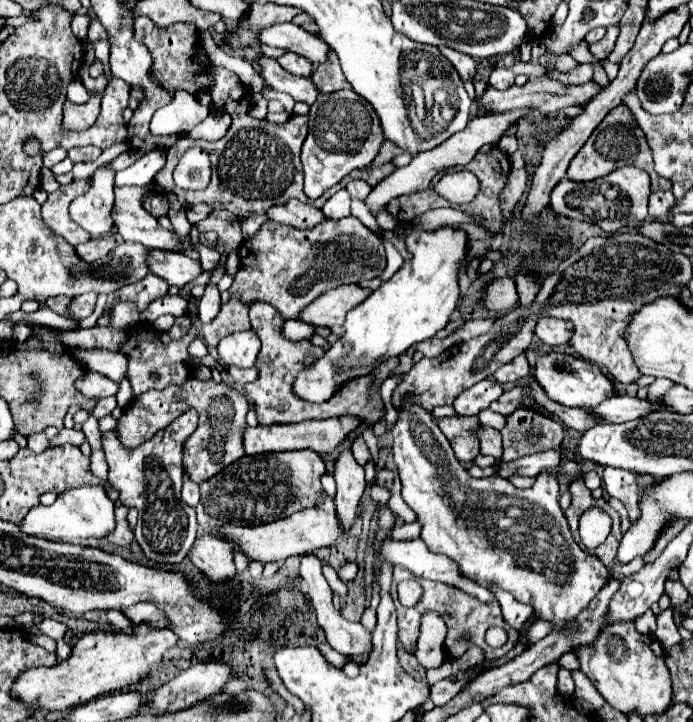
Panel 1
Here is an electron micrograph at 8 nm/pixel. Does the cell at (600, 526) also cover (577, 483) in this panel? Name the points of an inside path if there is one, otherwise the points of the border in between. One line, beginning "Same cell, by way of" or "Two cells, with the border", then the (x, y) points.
Two cells, with the border (584, 548), (579, 533), (582, 514), (593, 507), (610, 512)

